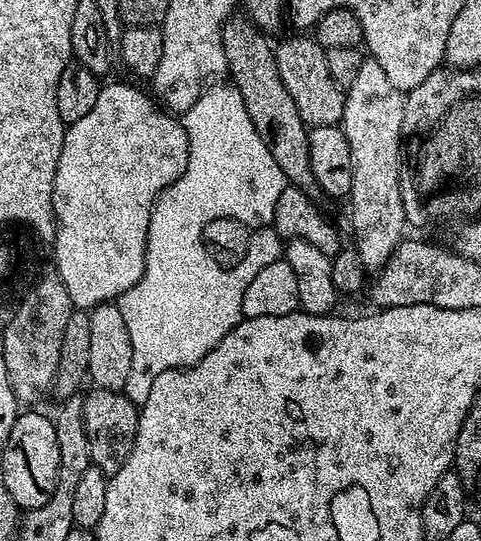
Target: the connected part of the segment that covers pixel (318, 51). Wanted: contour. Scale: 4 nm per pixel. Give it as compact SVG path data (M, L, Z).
M313 36L298 37L302 38L286 38L273 47L284 88L288 88L288 96L292 96L296 112L300 112L300 120L304 120L307 127L337 126L344 116L346 95L343 87L328 72L327 50Z

